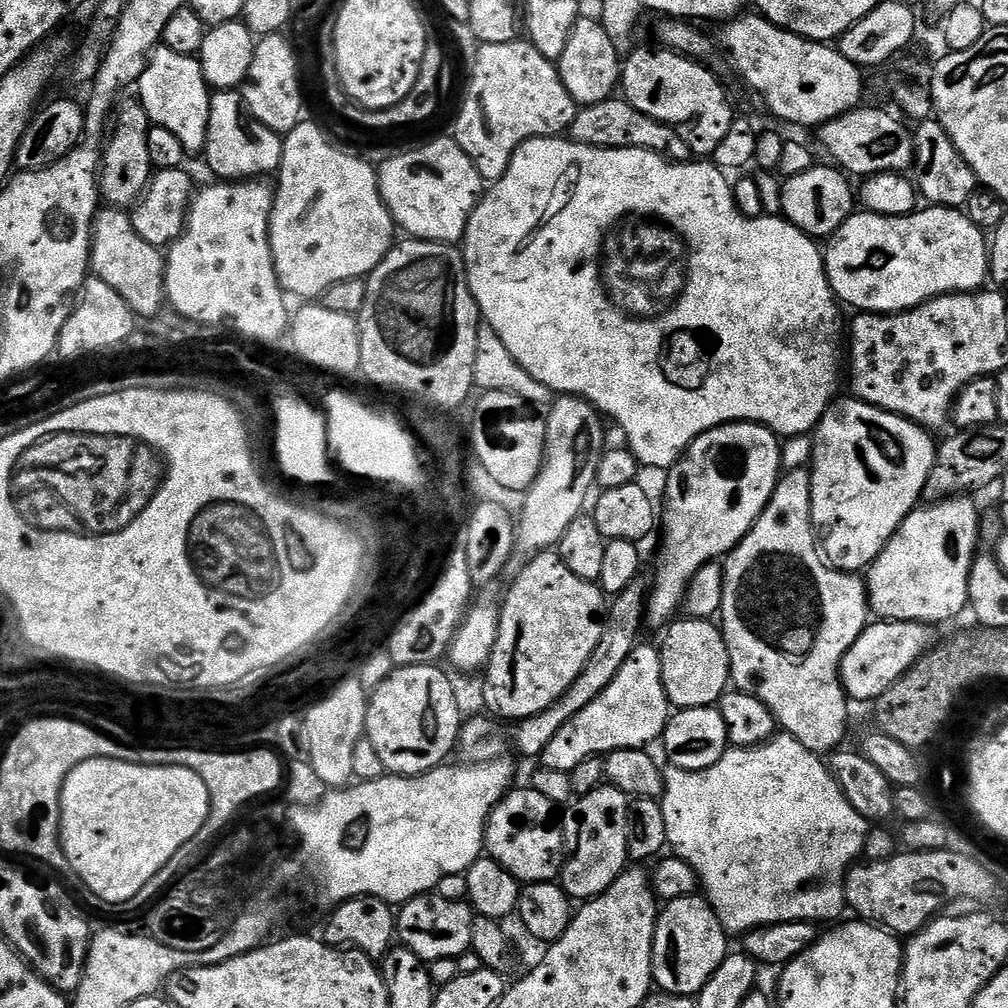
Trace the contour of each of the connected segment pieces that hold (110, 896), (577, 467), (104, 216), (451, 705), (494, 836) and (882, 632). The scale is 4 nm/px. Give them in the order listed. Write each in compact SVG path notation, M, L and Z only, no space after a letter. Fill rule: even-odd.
M87 760L74 770L68 772L66 782L62 786L60 795L60 848L66 854L66 862L71 875L77 876L94 895L100 900L105 900L108 904L128 904L139 897L141 890L208 824L208 816L212 812L212 799L206 790L206 782L194 774L194 770L186 770L182 766L166 766L165 764L131 764L130 762L118 762L117 760Z
M561 395L553 399L547 412L544 464L528 491L523 493L524 505L520 508L520 516L518 512L516 524L516 552L524 555L524 558L531 558L559 545L562 534L566 534L566 526L570 526L570 522L585 511L584 499L596 484L598 462L606 451L605 421L587 400L579 396Z
M107 206L97 211L96 223L92 229L91 275L113 288L122 297L122 302L130 306L133 316L151 318L166 308L165 259L165 253L161 249L150 246L150 242L144 241L138 230L134 230L131 215L127 211Z
M406 664L393 667L392 673L371 693L364 730L366 739L374 742L378 758L382 758L385 773L394 776L422 776L425 772L441 767L448 755L453 755L460 738L462 715L452 680L434 664Z
M531 786L513 787L508 795L502 797L498 806L492 809L488 824L484 828L484 846L487 855L496 860L507 872L521 885L529 884L551 884L560 875L560 870L564 866L564 833L558 823L558 816L555 816L554 806L538 790Z
M919 620L869 623L854 646L846 650L840 663L840 682L844 686L845 696L852 702L875 702L887 696L890 686L901 683L906 673L937 647L936 632L933 625L922 624Z

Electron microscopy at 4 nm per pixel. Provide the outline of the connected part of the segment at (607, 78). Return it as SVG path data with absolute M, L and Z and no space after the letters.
M581 18L577 20L570 40L566 42L566 50L562 50L558 61L558 71L570 98L577 105L587 106L603 100L613 99L615 90L620 84L622 56L617 52L614 42L610 42L610 34L606 34L604 25L599 19Z

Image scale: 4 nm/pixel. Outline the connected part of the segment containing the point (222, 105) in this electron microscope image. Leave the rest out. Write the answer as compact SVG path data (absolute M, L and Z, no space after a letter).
M216 90L210 102L210 126L206 130L206 146L203 159L208 159L208 168L213 177L224 182L268 178L279 169L284 153L281 133L262 126L250 114L244 97L236 90Z

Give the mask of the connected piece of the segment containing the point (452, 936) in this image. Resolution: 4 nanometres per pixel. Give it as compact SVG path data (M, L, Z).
M425 894L406 901L396 916L395 935L419 960L455 960L472 946L474 909L464 900L447 900L438 894Z

